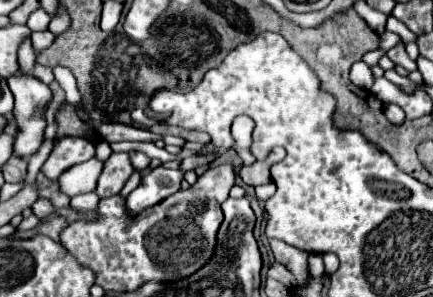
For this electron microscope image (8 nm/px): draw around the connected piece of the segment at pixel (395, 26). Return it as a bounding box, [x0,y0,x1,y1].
[386,16,416,42]

